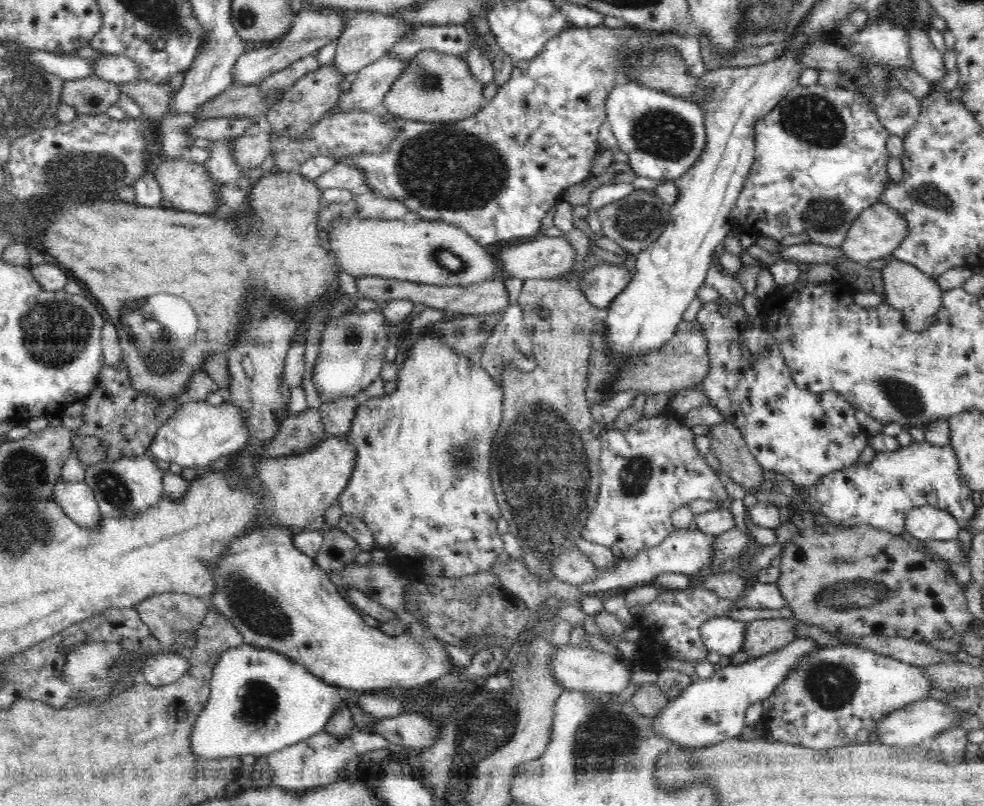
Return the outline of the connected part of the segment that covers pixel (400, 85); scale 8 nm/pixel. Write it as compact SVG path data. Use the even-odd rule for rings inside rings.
M422 50L410 59L410 64L399 74L386 93L382 102L383 110L408 120L424 122L457 121L474 116L487 102L482 95L484 83L478 81L464 57L454 56L434 50Z

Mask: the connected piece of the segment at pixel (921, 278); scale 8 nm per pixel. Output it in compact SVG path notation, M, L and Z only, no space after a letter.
M892 256L886 258L886 264L880 271L885 288L886 302L904 315L906 329L916 332L925 331L933 323L942 306L943 290L938 286L934 277L928 276L914 265Z

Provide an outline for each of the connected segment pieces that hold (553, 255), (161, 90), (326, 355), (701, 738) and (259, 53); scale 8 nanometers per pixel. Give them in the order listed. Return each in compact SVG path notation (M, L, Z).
M540 235L533 240L517 245L507 244L498 253L497 260L503 276L520 278L520 280L560 278L574 268L576 251L566 237L550 237Z
M151 80L125 82L119 86L121 94L129 96L141 108L146 118L160 122L169 110L171 98L176 94L172 92L169 84L160 84Z
M354 308L323 326L320 349L313 367L313 383L322 402L358 397L364 388L380 377L382 364L387 362L384 352L389 344L382 309L358 312Z
M794 639L780 650L753 657L744 664L717 667L712 678L690 683L671 700L662 712L653 717L651 728L672 744L686 747L707 747L737 737L746 726L746 709L754 702L768 698L780 682L786 681L792 668L820 646L812 639Z
M314 7L299 10L296 13L291 29L283 37L271 41L271 46L268 46L268 48L246 50L245 54L236 62L236 65L232 67L233 82L238 84L259 84L263 78L270 76L270 74L290 66L300 58L318 52L320 48L325 47L330 41L338 39L342 32L344 32L344 18L340 13L318 11Z

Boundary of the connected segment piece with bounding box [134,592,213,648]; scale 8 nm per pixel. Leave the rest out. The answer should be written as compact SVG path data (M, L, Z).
M163 592L145 598L135 605L142 622L149 628L150 636L161 646L172 646L174 626L185 632L198 630L213 606L211 597L194 596L179 592Z

